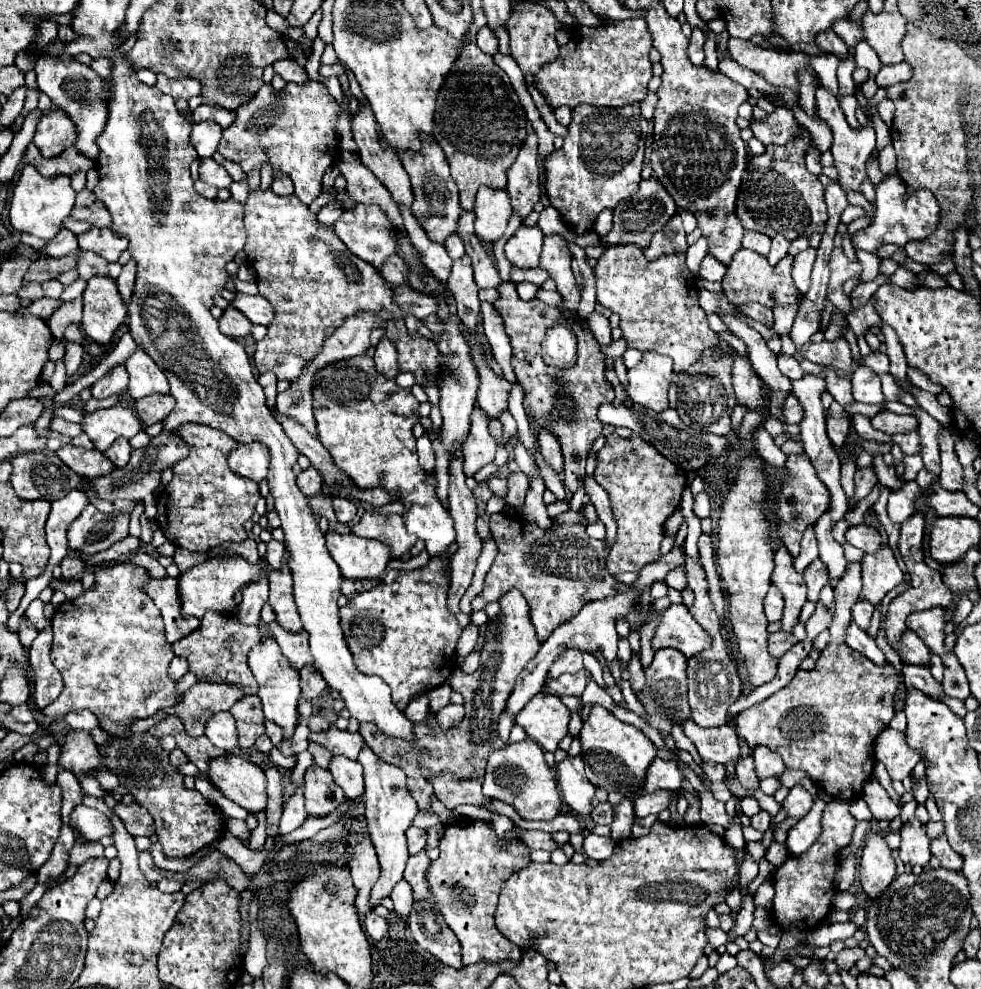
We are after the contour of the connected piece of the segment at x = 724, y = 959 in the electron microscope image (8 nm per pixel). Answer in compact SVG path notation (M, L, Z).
M726 951L726 953L722 953L722 955L720 955L720 959L718 959L718 963L716 963L716 969L718 969L718 973L730 971L730 969L734 969L734 967L738 967L738 961L736 961L736 957L734 955L730 955L728 951Z

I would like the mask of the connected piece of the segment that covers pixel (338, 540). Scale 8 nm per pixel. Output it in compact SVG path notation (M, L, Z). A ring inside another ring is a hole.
M326 533L326 547L332 555L332 559L338 563L340 567L340 573L346 577L346 579L378 579L384 575L386 571L386 565L390 561L390 549L380 543L380 541L374 541L374 539L364 539L364 537L358 537L354 533L348 533L348 535L340 535L340 533Z

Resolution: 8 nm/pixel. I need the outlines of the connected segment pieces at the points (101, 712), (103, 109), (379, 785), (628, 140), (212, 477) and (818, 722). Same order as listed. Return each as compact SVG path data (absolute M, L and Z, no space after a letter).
M114 563L94 567L94 571L96 583L80 597L62 603L54 613L54 641L50 649L50 659L54 667L62 673L64 689L52 705L42 709L42 715L52 721L64 721L64 717L72 711L90 709L100 719L101 728L109 736L124 737L132 719L150 717L156 711L172 707L178 701L174 693L176 683L166 673L170 661L174 659L174 651L172 645L166 643L162 615L144 591L144 585L152 579L148 569L134 563Z
M40 57L34 71L38 77L38 89L46 93L56 107L66 111L66 115L74 119L74 125L78 125L78 139L74 141L74 147L88 159L96 161L96 139L104 131L108 119L108 83L88 65L82 65L72 57Z
M370 747L362 749L362 753L358 755L358 763L362 763L362 767L364 767L364 783L366 783L366 793L364 793L366 815L364 817L368 821L370 837L372 837L372 843L376 847L380 867L382 867L380 879L376 881L376 887L372 889L372 895L370 895L370 905L376 907L376 905L380 905L382 897L390 895L392 887L404 875L404 867L408 861L406 829L412 825L412 821L418 813L418 805L414 803L414 797L410 795L410 791L406 787L406 773L400 767L382 761L380 757L376 757L370 751Z
M638 103L624 107L592 107L578 105L572 109L572 121L564 145L544 157L546 195L552 207L564 217L566 227L576 235L592 231L602 209L614 209L622 199L638 191L640 171L644 165L644 143L648 121L640 113Z
M184 423L178 427L178 435L190 445L190 455L172 467L174 479L160 493L156 519L162 533L174 545L200 553L208 553L222 543L242 543L246 539L244 523L254 515L260 491L258 483L234 475L226 465L226 455L236 441L222 431L196 423Z
M850 563L846 575L834 589L836 613L828 629L830 641L824 647L822 657L816 661L816 667L812 671L800 669L784 689L780 689L766 701L742 711L736 719L736 731L740 737L746 739L750 747L766 745L770 751L782 757L786 767L806 771L820 791L824 791L830 799L842 799L842 801L856 799L862 793L866 779L870 779L874 771L874 763L876 763L874 741L894 717L892 699L900 681L892 665L878 667L870 663L870 659L866 659L864 655L858 655L858 651L850 651L850 647L846 647L846 627L852 623L852 607L858 601L860 587L862 587L860 563Z

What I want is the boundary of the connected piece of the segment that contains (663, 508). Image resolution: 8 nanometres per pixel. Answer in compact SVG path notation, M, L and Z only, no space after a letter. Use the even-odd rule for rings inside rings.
M614 435L596 453L594 479L608 493L612 513L618 523L618 537L608 555L608 571L640 571L646 563L658 559L664 523L682 503L686 471L670 463L670 459L650 447L650 443L646 443L640 435L632 435L630 439Z

